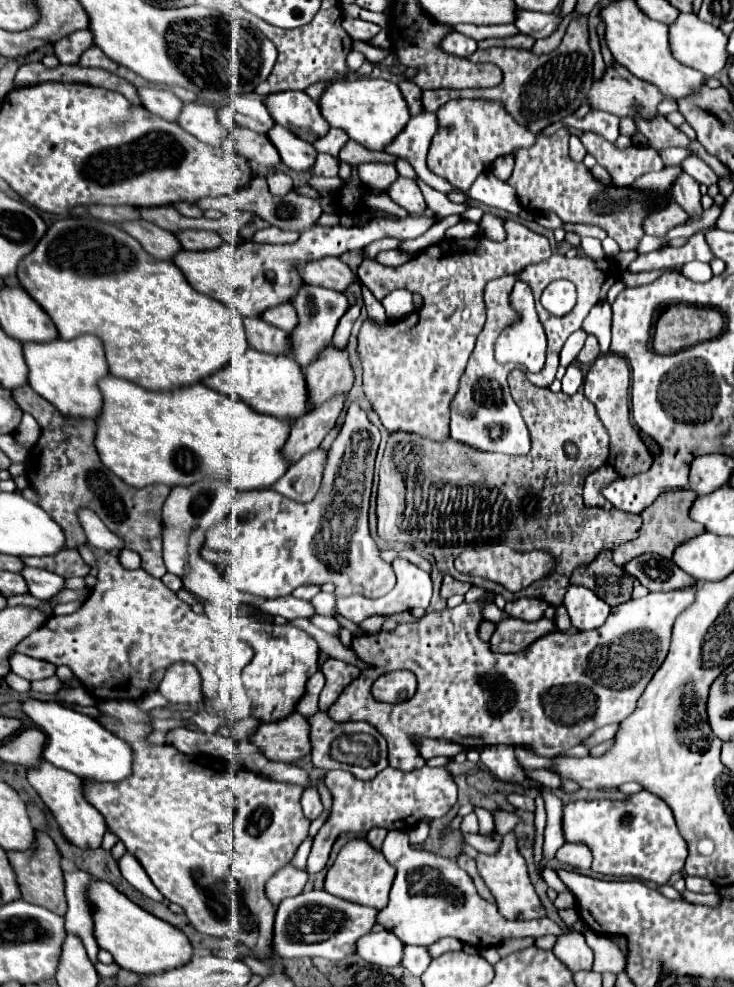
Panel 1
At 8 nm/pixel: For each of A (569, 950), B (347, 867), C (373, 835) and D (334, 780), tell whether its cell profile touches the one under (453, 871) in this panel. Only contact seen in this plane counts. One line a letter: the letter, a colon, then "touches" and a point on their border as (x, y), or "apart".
A: touches (565, 933)
B: touches (393, 879)
C: touches (383, 840)
D: touches (398, 829)

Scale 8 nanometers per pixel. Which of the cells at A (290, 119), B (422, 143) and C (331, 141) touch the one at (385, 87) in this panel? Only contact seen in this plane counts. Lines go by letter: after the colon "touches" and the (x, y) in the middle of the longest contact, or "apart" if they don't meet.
A: touches (323, 115)
B: touches (398, 134)
C: touches (342, 130)

